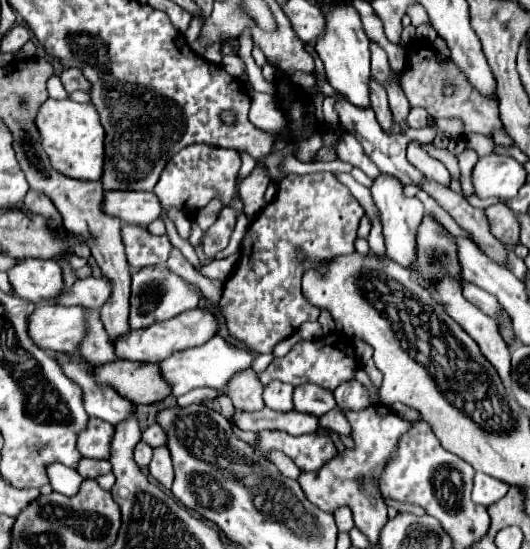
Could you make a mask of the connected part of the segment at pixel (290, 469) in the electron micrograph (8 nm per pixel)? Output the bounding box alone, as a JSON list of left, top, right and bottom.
[267,450,301,480]

